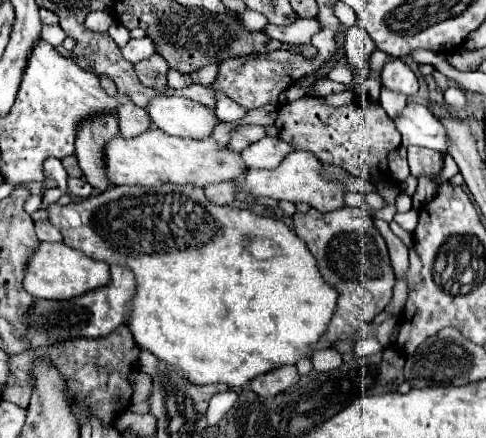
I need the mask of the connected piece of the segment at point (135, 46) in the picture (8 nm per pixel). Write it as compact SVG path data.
M141 38L141 40L131 40L123 50L121 50L123 58L127 58L129 62L137 64L149 56L155 54L155 42L151 42L151 38Z

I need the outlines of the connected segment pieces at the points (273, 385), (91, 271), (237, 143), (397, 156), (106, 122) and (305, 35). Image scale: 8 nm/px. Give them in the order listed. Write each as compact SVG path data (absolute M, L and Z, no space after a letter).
M283 366L279 370L273 370L271 374L263 374L255 380L251 380L251 390L259 396L275 396L279 392L289 390L299 382L299 372L295 366Z
M41 242L39 250L33 254L27 274L25 274L25 290L41 300L71 300L91 290L107 286L111 274L105 262L97 262L87 258L81 250L69 248L63 242Z
M237 126L233 128L231 132L231 140L229 140L229 146L233 150L243 150L247 148L249 144L261 140L265 136L265 128L263 126Z
M397 146L395 150L389 152L389 170L397 182L403 182L409 176L407 148L405 146Z
M105 114L103 118L95 118L95 122L85 122L79 128L75 148L77 148L77 158L79 166L85 174L85 180L97 188L99 192L105 192L113 186L113 182L107 178L105 172L105 146L111 138L119 134L117 126L117 116Z
M297 18L297 20L295 20L293 24L289 24L289 26L269 24L269 26L265 28L265 32L269 34L269 38L275 38L275 40L279 40L279 42L303 46L303 44L311 44L311 36L313 36L315 32L319 32L319 22L317 22L317 20Z

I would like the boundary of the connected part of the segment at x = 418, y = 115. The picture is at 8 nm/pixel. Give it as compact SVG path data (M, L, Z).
M407 102L401 114L393 118L393 124L401 132L405 146L415 144L415 146L433 148L437 152L447 150L443 126L423 104Z

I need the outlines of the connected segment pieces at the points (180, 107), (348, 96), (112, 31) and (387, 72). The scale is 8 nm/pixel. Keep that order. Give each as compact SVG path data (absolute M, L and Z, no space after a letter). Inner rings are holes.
M159 96L149 102L151 122L171 136L209 138L217 126L217 116L203 104L181 96Z
M346 90L341 93L331 94L324 98L327 104L333 107L346 106L355 102L355 94L353 91Z
M114 23L108 30L108 34L114 39L119 48L123 48L130 40L130 32L123 25Z
M391 56L385 62L385 66L381 70L381 76L383 76L383 84L389 90L403 92L405 96L415 96L417 94L417 76L413 74L411 66L403 58Z

